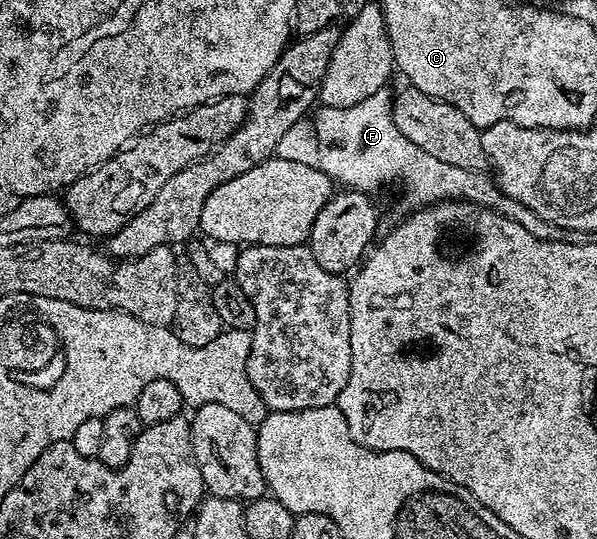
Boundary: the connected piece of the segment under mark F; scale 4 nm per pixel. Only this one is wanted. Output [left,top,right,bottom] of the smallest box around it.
[314,89,568,240]

